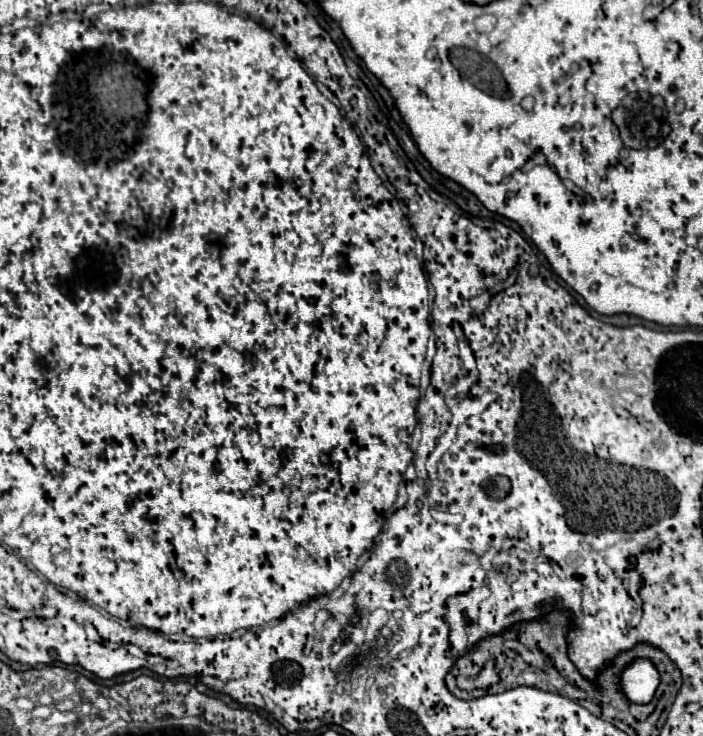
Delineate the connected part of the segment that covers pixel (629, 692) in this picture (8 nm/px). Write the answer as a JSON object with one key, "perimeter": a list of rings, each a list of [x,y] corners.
{"perimeter":[[[635,658],[623,668],[619,686],[629,704],[649,704],[659,686],[659,670],[655,662],[649,658]]]}

